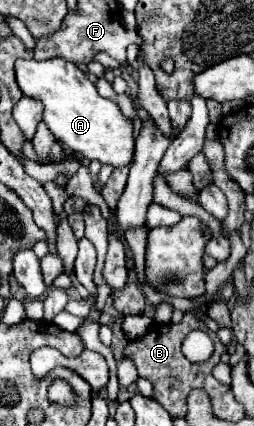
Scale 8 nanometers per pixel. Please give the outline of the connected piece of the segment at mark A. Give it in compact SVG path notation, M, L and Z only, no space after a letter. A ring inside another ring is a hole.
M64 58L52 60L16 60L16 82L24 96L44 104L44 122L56 140L84 158L112 164L114 168L130 162L134 152L134 136L130 120L120 112L118 104L102 98L88 76Z

